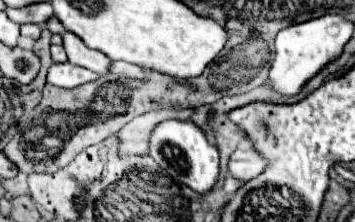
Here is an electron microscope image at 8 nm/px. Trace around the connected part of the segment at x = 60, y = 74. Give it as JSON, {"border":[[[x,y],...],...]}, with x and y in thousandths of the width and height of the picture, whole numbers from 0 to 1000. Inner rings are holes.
{"border":[[[200,279],[144,288],[144,306],[132,324],[132,369],[149,378],[149,387],[172,387],[172,396],[211,396],[211,387],[262,369],[273,351],[279,351],[279,333],[268,333],[268,324],[245,315],[245,306],[211,297]]]}

